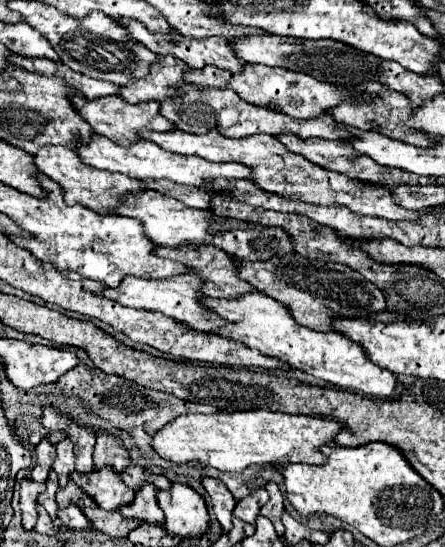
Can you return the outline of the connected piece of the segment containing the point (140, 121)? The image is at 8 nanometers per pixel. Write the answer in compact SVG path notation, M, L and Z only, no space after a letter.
M70 96L70 102L74 104L74 110L92 126L94 132L114 140L116 144L124 144L130 146L134 144L138 138L136 130L138 128L150 128L150 130L170 130L176 128L174 124L170 124L170 120L162 118L158 112L158 102L140 102L140 104L128 104L124 102L120 96L100 96L96 100L88 100L84 96Z

